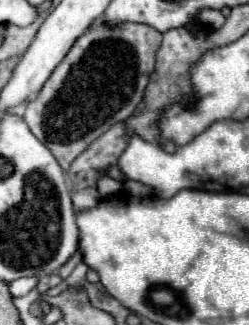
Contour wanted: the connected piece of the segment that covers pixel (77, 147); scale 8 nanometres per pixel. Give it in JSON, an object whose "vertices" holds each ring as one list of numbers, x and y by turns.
{"vertices":[[96,21,68,55,52,71,42,91,28,103,24,121,30,131,52,151,64,171,114,123,128,119,142,101,148,79,154,71,154,55,160,47,162,33,150,25,124,23,106,27]]}

